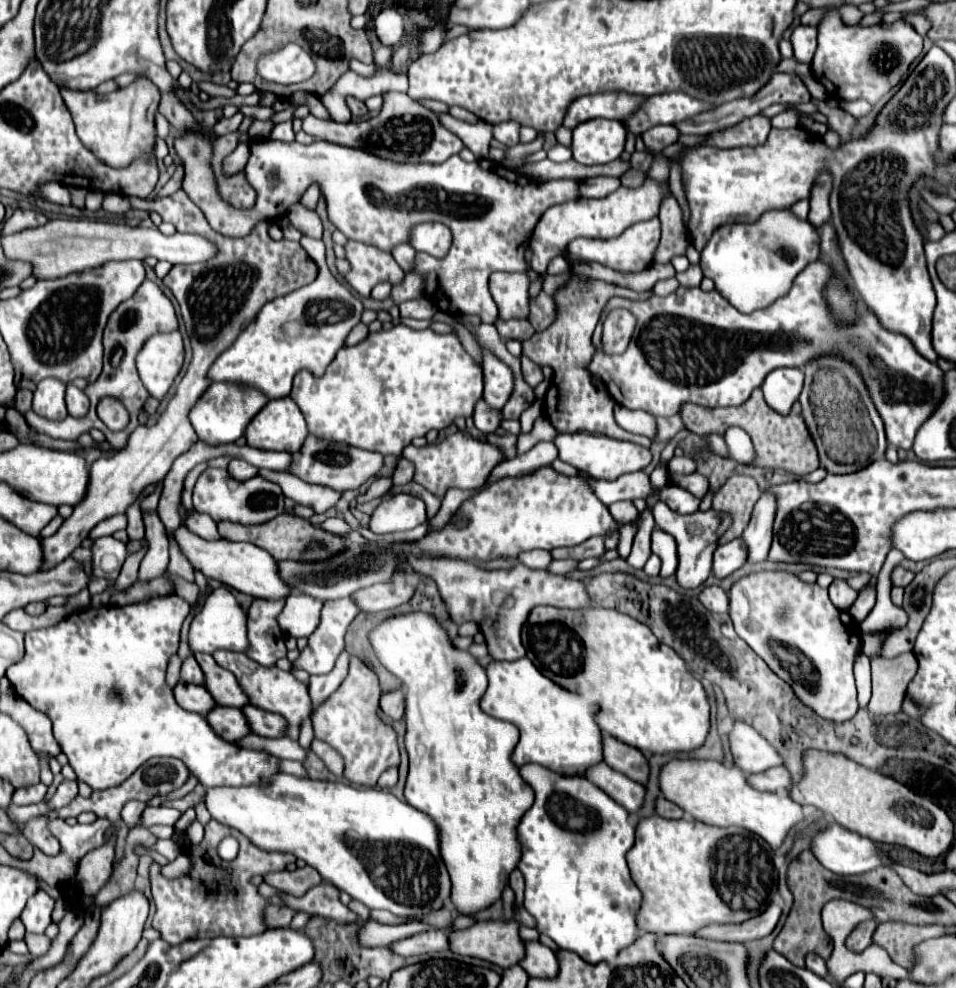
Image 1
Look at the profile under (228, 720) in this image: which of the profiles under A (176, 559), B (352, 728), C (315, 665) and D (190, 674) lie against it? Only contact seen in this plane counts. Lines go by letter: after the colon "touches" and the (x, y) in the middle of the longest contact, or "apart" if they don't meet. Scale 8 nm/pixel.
A: apart
B: apart
C: apart
D: apart

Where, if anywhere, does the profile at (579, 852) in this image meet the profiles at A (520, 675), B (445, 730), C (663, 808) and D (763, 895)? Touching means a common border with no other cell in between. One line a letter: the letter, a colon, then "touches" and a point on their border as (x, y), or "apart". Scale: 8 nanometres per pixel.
A: touches (551, 770)
B: touches (523, 814)
C: apart
D: touches (632, 879)

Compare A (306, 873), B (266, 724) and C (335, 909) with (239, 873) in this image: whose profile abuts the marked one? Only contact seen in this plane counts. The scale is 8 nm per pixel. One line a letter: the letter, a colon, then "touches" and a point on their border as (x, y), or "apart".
A: touches (274, 871)
B: apart
C: touches (280, 900)

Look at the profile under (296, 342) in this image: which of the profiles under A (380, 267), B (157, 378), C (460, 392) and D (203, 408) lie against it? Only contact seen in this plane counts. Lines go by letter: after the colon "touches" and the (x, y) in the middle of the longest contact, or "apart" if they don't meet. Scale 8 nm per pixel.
A: touches (354, 292)
B: apart
C: touches (312, 373)
D: touches (244, 385)

